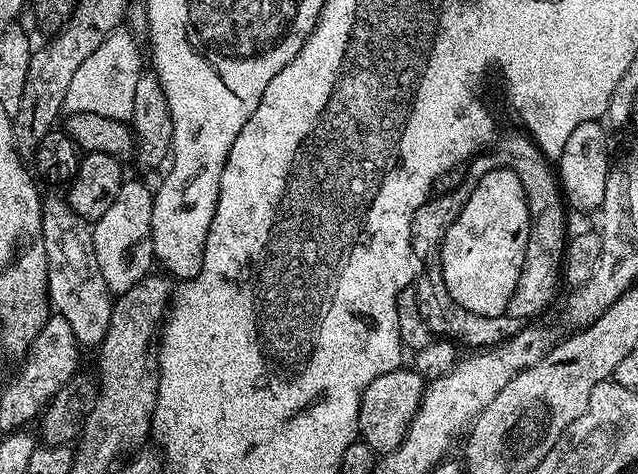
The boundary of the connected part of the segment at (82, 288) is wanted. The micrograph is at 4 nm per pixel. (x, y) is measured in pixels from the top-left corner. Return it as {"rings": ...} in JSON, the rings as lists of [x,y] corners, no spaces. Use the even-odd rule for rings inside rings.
{"rings":[[[46,195],[42,197],[42,238],[48,267],[46,291],[53,312],[69,323],[79,346],[101,346],[112,319],[114,301],[104,275],[100,275],[100,263],[96,263],[93,228],[72,211],[65,196]]]}

